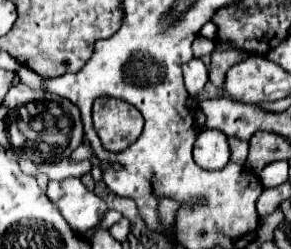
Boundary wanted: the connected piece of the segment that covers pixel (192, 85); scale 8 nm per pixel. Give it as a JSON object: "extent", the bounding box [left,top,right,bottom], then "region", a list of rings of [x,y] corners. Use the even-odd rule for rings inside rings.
{"extent":[184,59,208,97],"region":[[[192,59],[190,63],[184,65],[184,85],[192,97],[196,97],[206,83],[208,83],[208,71],[200,59]]]}

